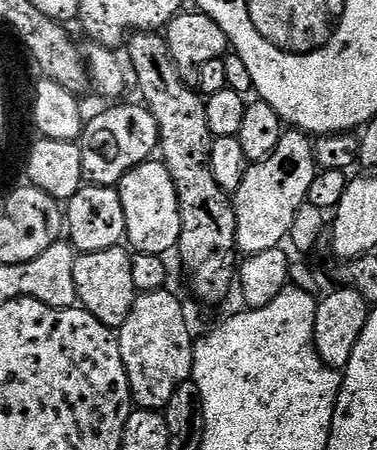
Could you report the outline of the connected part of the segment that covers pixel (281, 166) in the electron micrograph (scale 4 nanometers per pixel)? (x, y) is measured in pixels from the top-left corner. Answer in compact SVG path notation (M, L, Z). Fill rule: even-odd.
M301 131L283 132L270 158L253 162L247 168L241 187L232 194L236 211L236 239L243 254L279 248L289 238L296 211L307 204L308 187L312 187L315 172L311 138Z

